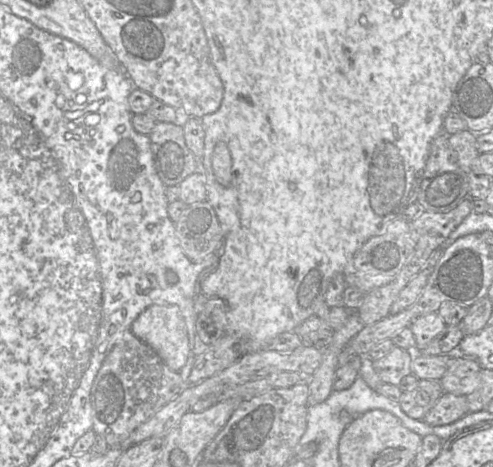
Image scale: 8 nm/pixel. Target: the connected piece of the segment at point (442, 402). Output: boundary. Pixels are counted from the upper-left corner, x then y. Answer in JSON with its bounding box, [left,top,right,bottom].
[422,393,468,426]

